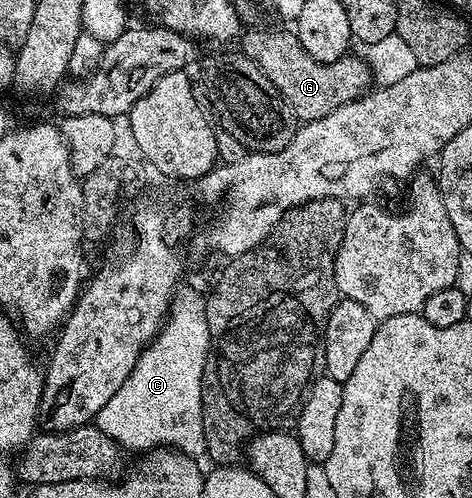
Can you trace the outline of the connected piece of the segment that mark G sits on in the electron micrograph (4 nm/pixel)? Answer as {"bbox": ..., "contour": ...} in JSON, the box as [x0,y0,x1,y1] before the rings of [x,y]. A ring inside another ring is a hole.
{"bbox":[240,28,375,123],"contour":[[[249,28],[240,35],[240,53],[245,54],[275,84],[281,98],[292,108],[302,123],[319,120],[327,112],[335,112],[343,104],[355,101],[369,93],[375,75],[360,56],[346,56],[334,62],[320,62],[303,48],[296,33],[289,30],[265,30]]]}

